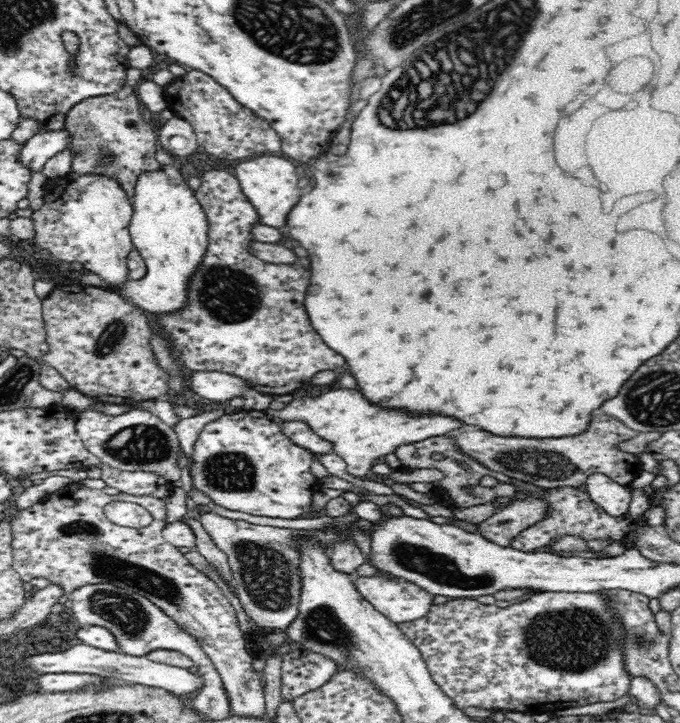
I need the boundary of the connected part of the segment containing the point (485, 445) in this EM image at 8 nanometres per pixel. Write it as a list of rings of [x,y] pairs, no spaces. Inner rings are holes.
[[[610,415],[592,418],[594,420],[590,420],[590,428],[574,436],[518,438],[496,435],[486,430],[470,430],[454,434],[453,439],[461,454],[478,461],[484,468],[540,488],[581,487],[588,476],[596,472],[605,474],[618,484],[630,485],[643,471],[643,464],[637,455],[618,450],[617,444],[635,437],[638,432]]]

